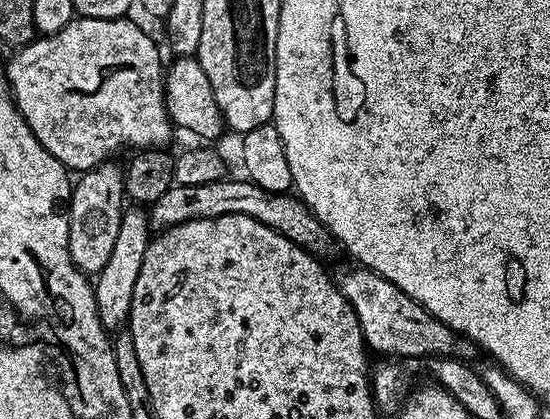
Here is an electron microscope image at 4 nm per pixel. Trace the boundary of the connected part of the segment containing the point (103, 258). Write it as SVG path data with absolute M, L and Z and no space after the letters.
M108 159L96 169L86 170L80 181L74 182L71 190L71 203L67 206L69 215L69 255L73 263L83 273L97 275L105 263L109 263L109 254L113 252L117 231L121 227L125 194L123 192L123 169Z

